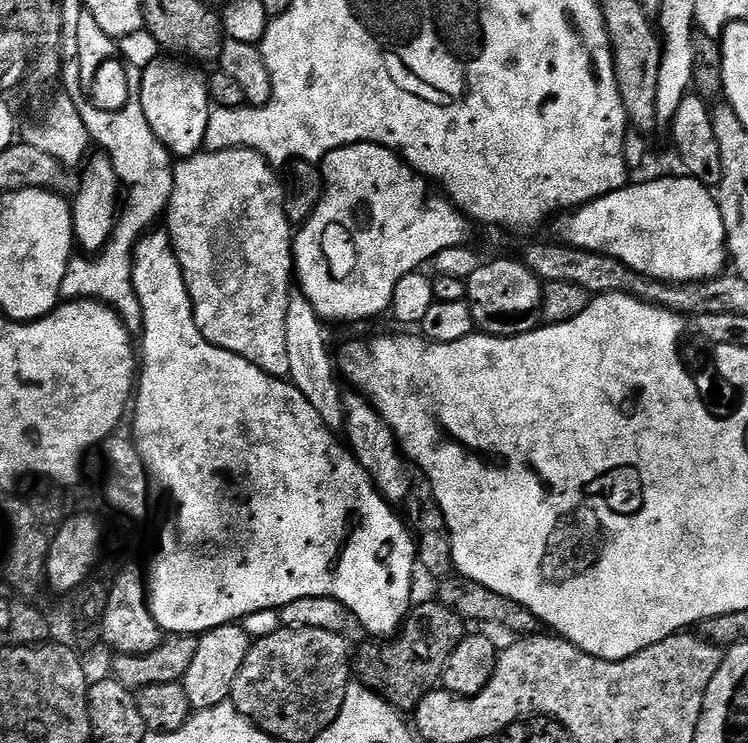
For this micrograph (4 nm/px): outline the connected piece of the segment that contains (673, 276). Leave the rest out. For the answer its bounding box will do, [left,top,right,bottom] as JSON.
[554,175,730,284]

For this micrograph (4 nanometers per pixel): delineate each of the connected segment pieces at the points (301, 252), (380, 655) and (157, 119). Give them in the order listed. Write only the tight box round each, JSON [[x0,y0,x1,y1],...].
[[292,144,470,322],[354,603,466,713],[140,56,212,159]]

